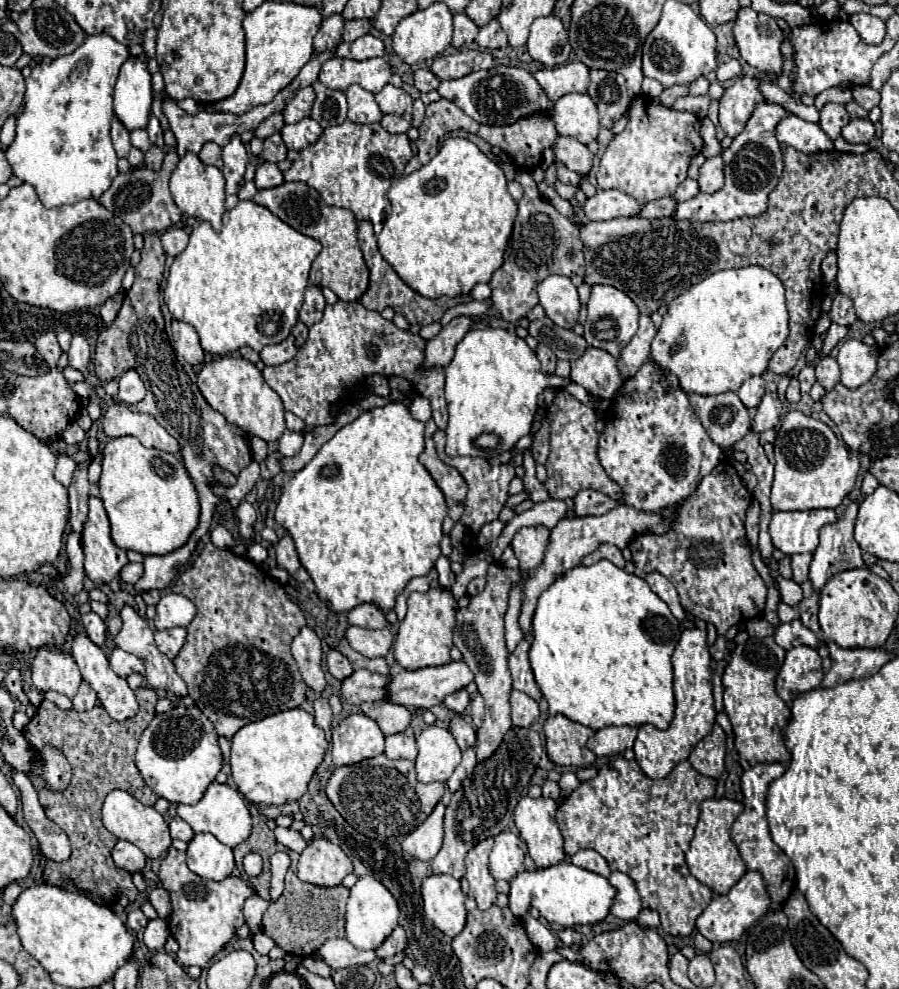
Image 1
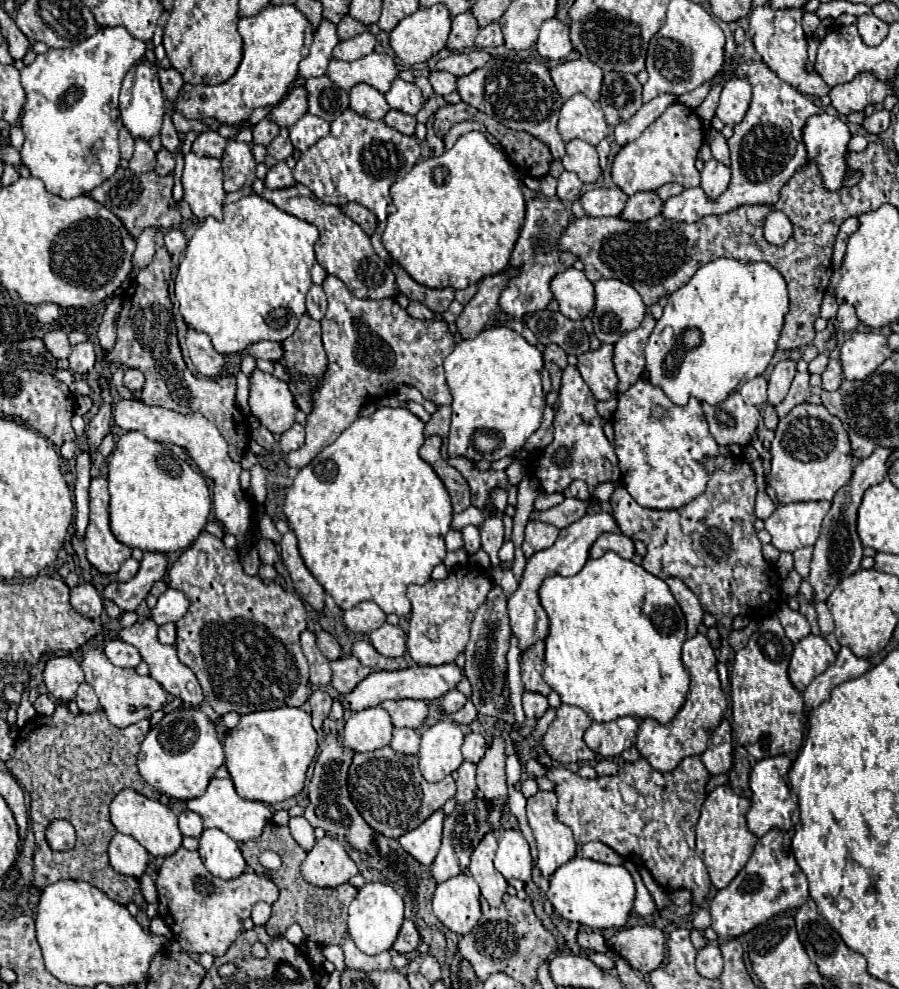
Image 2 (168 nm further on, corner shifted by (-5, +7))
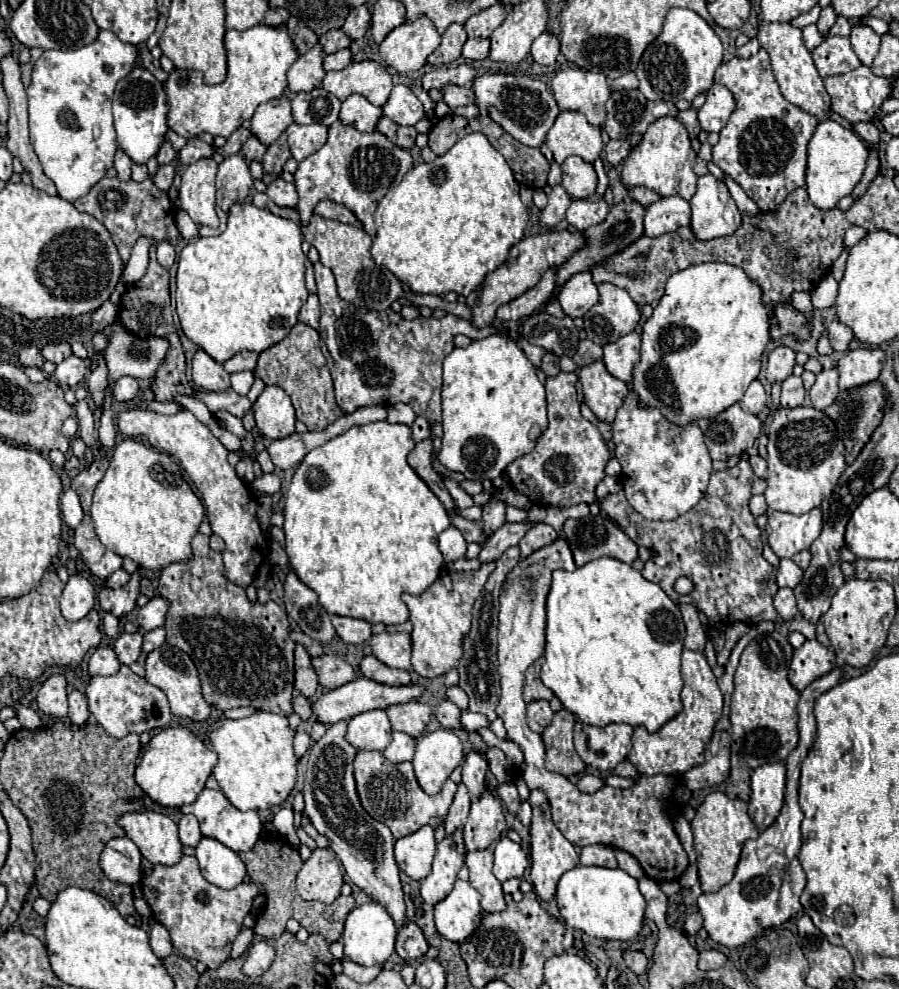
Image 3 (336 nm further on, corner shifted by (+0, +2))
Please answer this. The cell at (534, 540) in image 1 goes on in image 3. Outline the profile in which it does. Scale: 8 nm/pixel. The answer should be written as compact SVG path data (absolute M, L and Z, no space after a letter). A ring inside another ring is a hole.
M545 523L533 525L533 527L527 531L527 535L519 541L521 557L527 557L527 555L531 555L533 551L537 551L537 549L553 543L557 537L559 537L559 533L557 533L553 527L545 525Z

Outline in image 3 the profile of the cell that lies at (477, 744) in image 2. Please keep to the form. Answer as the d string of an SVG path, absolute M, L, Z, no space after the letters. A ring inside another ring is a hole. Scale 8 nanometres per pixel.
M471 751L463 763L463 783L471 795L471 801L477 801L485 791L485 775L487 775L485 757Z

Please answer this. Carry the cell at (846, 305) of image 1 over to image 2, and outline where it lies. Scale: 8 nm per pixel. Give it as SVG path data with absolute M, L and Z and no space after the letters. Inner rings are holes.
M842 302L842 304L840 304L836 318L838 318L838 324L840 324L840 328L842 328L844 332L854 332L856 326L860 324L854 306L848 304L848 302Z

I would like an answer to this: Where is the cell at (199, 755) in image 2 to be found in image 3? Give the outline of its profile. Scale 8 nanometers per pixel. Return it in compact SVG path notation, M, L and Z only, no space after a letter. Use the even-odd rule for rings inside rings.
M167 727L153 735L149 745L143 749L141 761L135 769L135 783L155 803L163 807L181 807L197 799L215 763L217 755L207 749L207 745L191 731L187 731L185 727Z

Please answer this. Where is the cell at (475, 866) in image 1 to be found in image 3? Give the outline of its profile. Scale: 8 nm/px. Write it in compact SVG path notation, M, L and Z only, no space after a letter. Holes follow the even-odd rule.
M489 849L467 853L465 865L469 867L469 883L481 893L481 907L487 913L497 913L503 911L507 905L503 901L503 889L501 881L493 875L493 853Z

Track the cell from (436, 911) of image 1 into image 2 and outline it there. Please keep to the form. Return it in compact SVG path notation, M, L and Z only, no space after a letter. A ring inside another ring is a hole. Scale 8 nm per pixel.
M458 874L436 886L432 910L446 928L456 934L466 934L476 926L478 918L482 916L478 898L480 888L474 878Z

